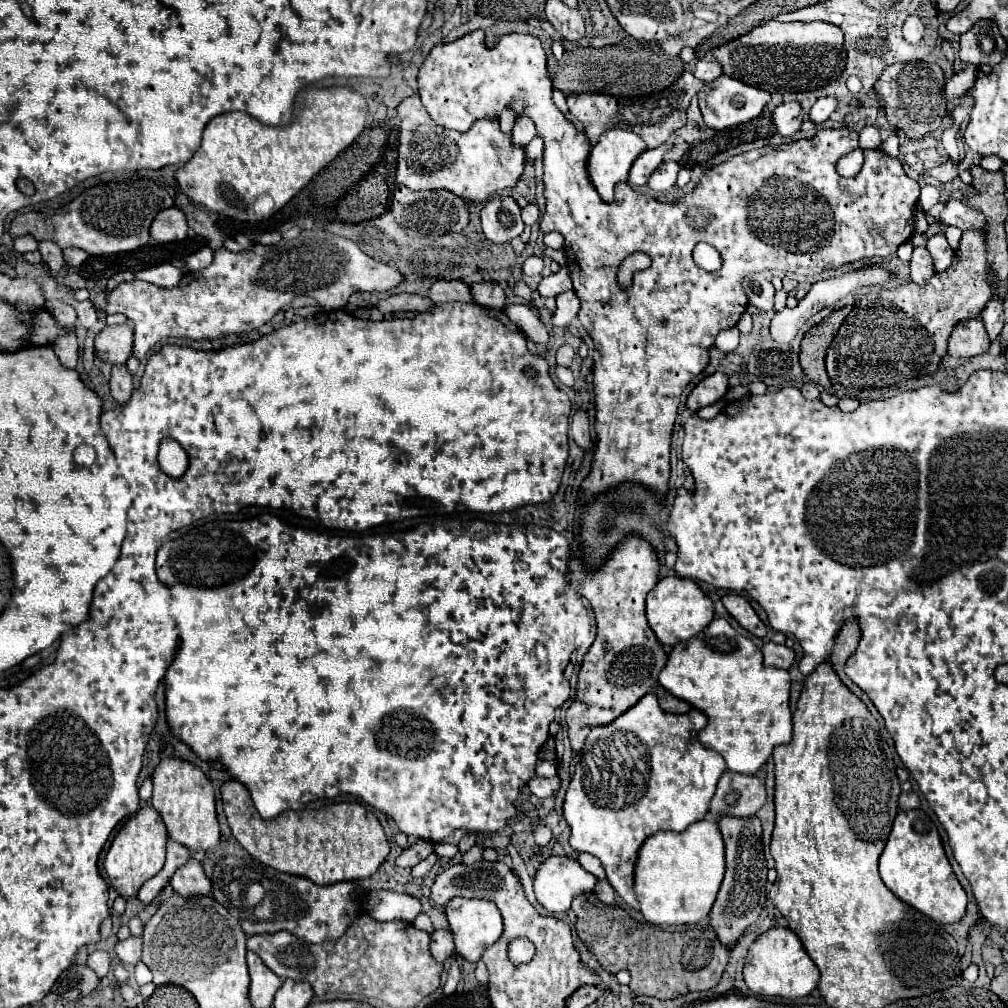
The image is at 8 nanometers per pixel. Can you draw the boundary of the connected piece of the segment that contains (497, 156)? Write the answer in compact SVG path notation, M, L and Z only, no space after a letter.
M419 94L405 98L397 106L401 118L397 182L411 190L451 190L461 198L485 202L491 194L517 184L525 168L525 148L511 142L511 132L503 132L499 118L481 118L467 132L439 126L425 110Z

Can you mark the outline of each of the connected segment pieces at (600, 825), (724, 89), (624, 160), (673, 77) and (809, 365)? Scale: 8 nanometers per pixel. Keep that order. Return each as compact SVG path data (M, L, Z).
M647 694L615 722L593 728L585 740L583 750L579 752L575 774L563 804L563 816L571 826L569 844L577 852L589 852L601 860L609 884L633 910L639 910L639 902L633 890L639 848L659 830L683 832L689 824L703 820L709 812L715 786L725 772L725 760L719 758L719 752L707 750L697 740L697 734L705 724L707 716L701 710L691 708L689 714L663 712L657 696Z
M723 74L699 90L699 108L701 108L701 114L709 128L727 130L727 128L733 128L733 126L739 126L743 122L757 118L763 112L769 98L771 98L771 94Z
M611 128L611 130L605 130L599 138L599 142L591 148L589 152L589 158L587 158L587 174L589 174L589 180L593 182L595 190L599 192L599 196L605 200L605 202L611 202L611 194L613 194L613 188L617 182L627 182L627 174L629 174L629 168L631 168L631 162L645 150L647 146L643 146L643 140L631 132L631 130L617 130L617 128Z
M627 36L623 42L613 44L613 46L605 46L605 48L573 48L567 50L563 54L561 60L555 60L551 52L547 54L547 68L553 80L553 86L559 88L563 94L571 94L571 92L603 92L603 94L613 94L613 96L649 96L655 92L665 90L667 86L675 84L679 80L679 76L683 74L683 60L679 56L671 56L665 54L661 50L659 42L643 42L643 40L635 40L631 36Z
M845 306L841 310L833 310L825 320L821 320L817 326L813 326L801 342L801 352L799 352L799 360L803 366L803 372L819 386L823 386L825 390L831 388L829 376L825 372L825 350L829 348L829 344L833 342L841 322L845 320L845 316L851 312L853 306Z

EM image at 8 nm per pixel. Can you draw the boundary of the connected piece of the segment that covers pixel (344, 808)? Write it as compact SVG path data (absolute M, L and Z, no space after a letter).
M227 780L221 786L221 798L233 836L255 860L279 872L307 878L317 886L369 878L389 854L389 842L379 820L373 814L367 820L367 810L359 802L339 802L321 810L291 810L275 820L263 820L241 782Z

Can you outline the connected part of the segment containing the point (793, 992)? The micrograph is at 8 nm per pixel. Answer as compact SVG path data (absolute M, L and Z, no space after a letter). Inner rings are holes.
M771 928L761 934L751 946L745 958L743 978L749 990L757 996L783 996L783 998L803 998L817 988L819 970L805 954L797 934L789 928Z

